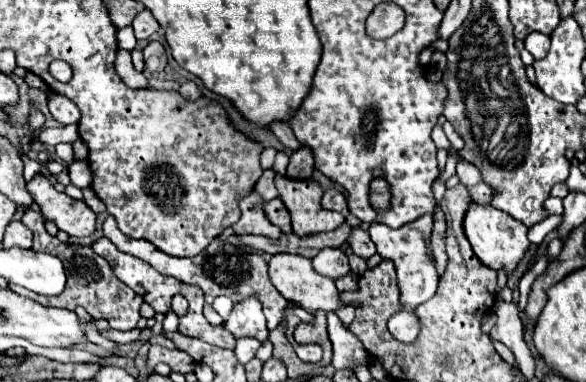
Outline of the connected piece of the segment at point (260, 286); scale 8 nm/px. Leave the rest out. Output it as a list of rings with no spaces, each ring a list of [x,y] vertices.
[[[107,217],[105,223],[103,223],[103,231],[105,231],[105,237],[111,239],[111,243],[123,251],[123,253],[129,253],[133,257],[139,257],[143,259],[145,263],[153,265],[153,269],[157,269],[159,273],[163,275],[169,275],[169,277],[175,277],[177,281],[181,283],[187,283],[187,285],[197,285],[203,289],[205,293],[205,301],[211,305],[215,297],[219,295],[225,295],[229,299],[233,299],[235,303],[239,301],[245,301],[247,297],[255,295],[259,297],[261,305],[263,305],[263,313],[267,317],[267,327],[269,331],[273,331],[277,325],[283,325],[285,331],[287,331],[287,337],[289,341],[293,339],[293,329],[297,323],[301,321],[313,321],[315,317],[311,317],[307,311],[303,309],[297,309],[297,307],[289,307],[289,303],[279,295],[279,291],[271,285],[269,281],[269,275],[267,275],[267,261],[257,255],[257,253],[251,253],[251,251],[245,251],[243,247],[239,245],[233,245],[229,241],[221,241],[221,239],[215,239],[203,253],[195,255],[195,257],[171,257],[171,255],[165,255],[165,253],[159,253],[159,249],[155,249],[155,245],[151,245],[149,241],[143,241],[143,239],[131,239],[123,233],[119,233],[119,227],[115,223],[113,217]]]

